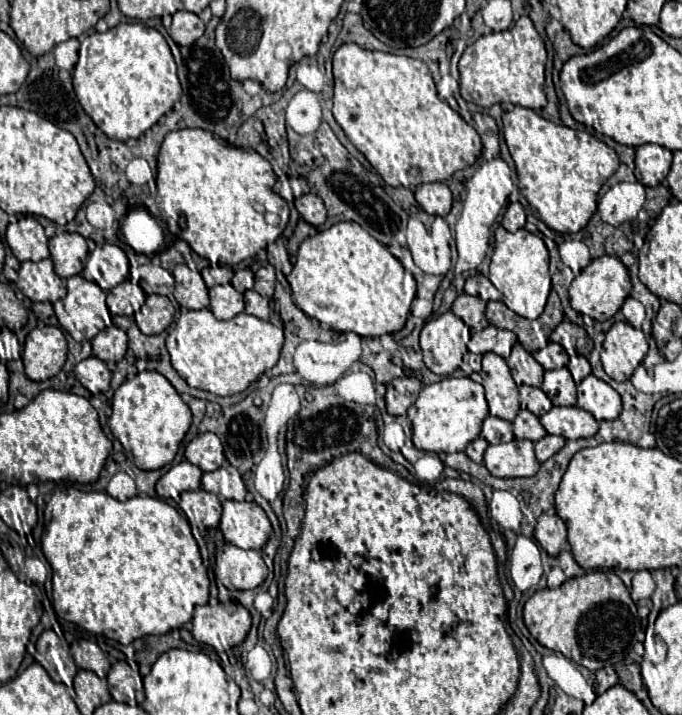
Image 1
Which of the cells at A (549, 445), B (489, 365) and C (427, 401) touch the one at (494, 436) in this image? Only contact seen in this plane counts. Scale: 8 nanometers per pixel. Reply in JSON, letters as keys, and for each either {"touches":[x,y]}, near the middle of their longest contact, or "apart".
{"A":"apart","B":{"touches":[500,417]},"C":{"touches":[481,424]}}

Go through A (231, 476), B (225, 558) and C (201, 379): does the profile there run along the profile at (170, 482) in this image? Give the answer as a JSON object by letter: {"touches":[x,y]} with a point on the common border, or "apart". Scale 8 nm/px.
{"A":{"touches":[200,480]},"B":"apart","C":"apart"}

